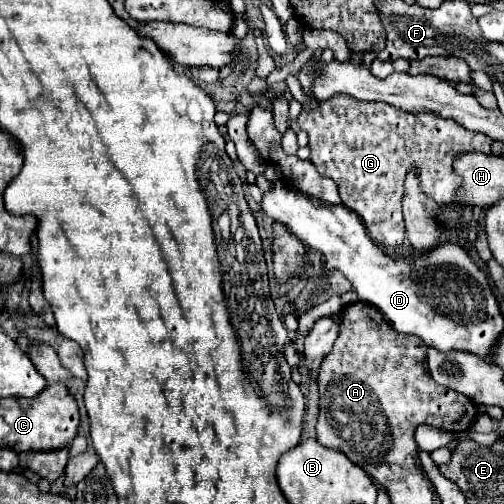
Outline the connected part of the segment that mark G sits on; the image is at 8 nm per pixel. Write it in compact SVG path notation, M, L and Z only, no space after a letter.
M335 96L327 102L319 102L315 110L305 110L299 114L299 128L309 134L311 146L311 162L319 170L321 176L331 178L339 186L339 196L343 204L361 216L369 236L383 246L399 246L403 242L403 214L401 214L401 198L403 198L403 180L409 168L417 168L419 182L423 192L433 198L437 204L451 202L455 190L459 186L459 176L453 172L451 160L459 152L491 152L491 138L481 132L467 130L451 118L439 118L437 114L427 112L403 112L383 102L361 102L355 98Z

